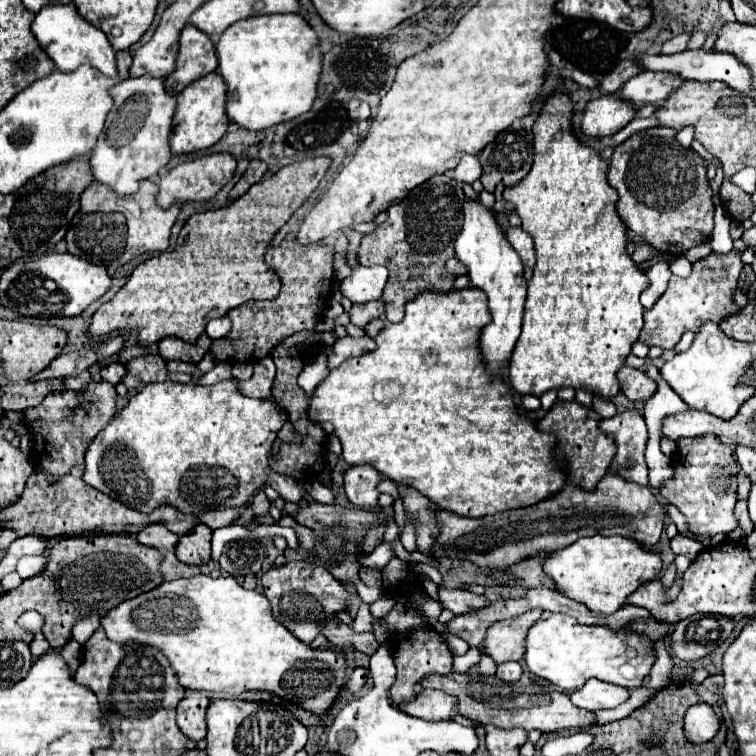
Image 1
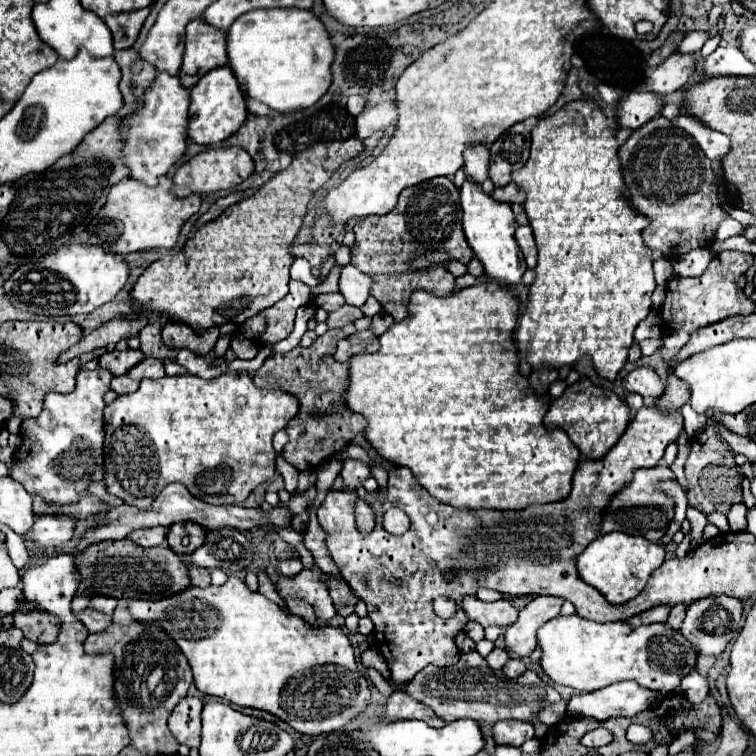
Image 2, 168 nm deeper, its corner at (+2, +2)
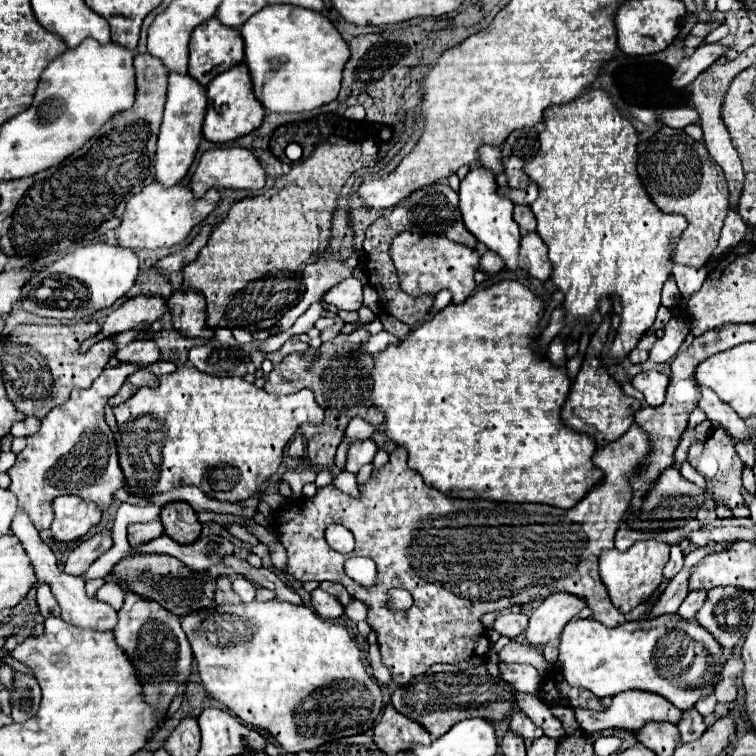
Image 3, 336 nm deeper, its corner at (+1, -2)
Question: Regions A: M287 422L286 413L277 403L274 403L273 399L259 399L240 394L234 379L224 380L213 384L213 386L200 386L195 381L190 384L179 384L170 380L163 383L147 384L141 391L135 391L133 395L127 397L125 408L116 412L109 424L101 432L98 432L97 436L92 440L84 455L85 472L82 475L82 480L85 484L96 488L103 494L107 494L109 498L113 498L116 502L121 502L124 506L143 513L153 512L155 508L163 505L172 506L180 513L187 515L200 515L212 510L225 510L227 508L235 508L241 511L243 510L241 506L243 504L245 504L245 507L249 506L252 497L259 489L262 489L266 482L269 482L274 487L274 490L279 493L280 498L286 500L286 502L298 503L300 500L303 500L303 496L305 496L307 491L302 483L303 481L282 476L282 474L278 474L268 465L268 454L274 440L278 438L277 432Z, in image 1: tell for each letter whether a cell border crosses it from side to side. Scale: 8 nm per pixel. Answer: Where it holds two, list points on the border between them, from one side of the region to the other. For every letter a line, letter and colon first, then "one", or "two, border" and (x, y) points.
A: one

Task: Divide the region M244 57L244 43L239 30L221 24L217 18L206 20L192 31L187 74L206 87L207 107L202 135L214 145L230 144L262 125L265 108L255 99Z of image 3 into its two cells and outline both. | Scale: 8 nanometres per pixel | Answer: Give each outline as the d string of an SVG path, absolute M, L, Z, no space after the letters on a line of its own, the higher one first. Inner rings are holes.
M217 18L206 20L196 26L189 40L189 65L187 74L194 78L201 86L206 86L221 72L230 70L244 61L244 43L239 30L221 24Z
M244 63L221 72L205 87L207 107L203 116L202 135L208 142L214 145L230 144L231 141L250 134L262 125L265 108L255 99L250 73Z

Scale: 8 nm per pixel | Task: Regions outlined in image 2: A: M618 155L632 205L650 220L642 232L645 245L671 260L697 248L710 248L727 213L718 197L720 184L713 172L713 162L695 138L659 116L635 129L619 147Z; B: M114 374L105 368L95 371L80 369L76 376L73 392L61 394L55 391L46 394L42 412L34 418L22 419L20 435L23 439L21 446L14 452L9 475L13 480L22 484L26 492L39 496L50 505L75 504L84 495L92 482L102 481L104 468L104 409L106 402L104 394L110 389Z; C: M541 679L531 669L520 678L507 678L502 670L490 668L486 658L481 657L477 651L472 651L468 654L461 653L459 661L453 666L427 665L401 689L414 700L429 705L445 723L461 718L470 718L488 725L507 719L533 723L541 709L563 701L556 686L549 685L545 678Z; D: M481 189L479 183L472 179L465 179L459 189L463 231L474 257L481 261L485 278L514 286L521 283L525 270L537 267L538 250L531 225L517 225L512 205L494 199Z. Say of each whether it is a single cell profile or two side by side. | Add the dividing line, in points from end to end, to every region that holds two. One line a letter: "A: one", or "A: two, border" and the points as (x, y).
A: one
B: one
C: one
D: two, border (518, 225), (513, 235), (528, 267)

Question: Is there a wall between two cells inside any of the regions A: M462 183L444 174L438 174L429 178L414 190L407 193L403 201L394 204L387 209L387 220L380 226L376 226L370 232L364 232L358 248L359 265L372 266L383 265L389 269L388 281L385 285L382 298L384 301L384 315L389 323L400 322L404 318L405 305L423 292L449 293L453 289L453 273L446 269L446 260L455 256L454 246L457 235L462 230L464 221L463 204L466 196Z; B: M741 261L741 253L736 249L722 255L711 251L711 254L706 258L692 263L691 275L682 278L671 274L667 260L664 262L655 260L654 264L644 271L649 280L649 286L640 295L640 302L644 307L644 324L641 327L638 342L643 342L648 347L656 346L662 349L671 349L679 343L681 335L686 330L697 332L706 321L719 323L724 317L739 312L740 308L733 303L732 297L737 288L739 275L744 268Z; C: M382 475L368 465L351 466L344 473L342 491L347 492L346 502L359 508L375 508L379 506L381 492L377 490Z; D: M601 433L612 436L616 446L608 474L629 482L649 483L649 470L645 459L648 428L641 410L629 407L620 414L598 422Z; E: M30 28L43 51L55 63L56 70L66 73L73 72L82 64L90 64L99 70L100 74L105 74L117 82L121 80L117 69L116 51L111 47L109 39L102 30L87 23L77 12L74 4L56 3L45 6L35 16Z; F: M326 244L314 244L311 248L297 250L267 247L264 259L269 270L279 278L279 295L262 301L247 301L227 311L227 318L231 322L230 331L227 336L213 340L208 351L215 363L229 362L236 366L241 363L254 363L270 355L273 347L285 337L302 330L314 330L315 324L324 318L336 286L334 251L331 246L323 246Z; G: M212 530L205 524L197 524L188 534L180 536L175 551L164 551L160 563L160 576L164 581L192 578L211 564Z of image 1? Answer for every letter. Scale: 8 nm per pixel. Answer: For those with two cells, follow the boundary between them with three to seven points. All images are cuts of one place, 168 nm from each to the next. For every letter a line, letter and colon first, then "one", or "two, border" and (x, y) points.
A: one
B: two, border (672, 275), (667, 282), (664, 292), (650, 307), (644, 309)
C: one
D: one
E: one
F: one
G: two, border (174, 551), (174, 555), (180, 561), (203, 566)

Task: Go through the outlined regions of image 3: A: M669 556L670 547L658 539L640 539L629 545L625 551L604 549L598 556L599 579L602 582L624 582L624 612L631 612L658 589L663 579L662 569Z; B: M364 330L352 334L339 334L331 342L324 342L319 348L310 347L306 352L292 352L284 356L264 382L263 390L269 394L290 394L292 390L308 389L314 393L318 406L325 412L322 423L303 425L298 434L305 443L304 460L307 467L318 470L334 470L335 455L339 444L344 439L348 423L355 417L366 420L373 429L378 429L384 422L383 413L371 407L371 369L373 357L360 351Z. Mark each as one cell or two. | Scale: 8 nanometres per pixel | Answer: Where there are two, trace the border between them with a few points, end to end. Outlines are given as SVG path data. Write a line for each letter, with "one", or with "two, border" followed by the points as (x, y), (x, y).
A: one
B: one

